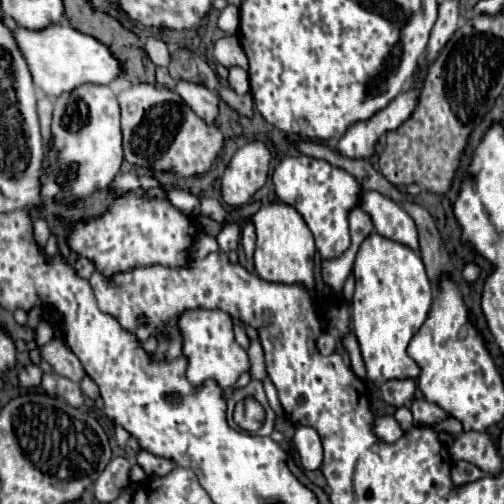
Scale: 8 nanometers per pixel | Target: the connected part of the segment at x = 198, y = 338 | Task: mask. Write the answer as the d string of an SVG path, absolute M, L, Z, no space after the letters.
M186 309L178 315L176 325L182 333L182 355L188 361L186 379L194 385L194 389L200 389L208 379L214 379L222 389L226 389L232 387L244 371L248 371L248 355L234 341L232 319L228 313L220 309Z

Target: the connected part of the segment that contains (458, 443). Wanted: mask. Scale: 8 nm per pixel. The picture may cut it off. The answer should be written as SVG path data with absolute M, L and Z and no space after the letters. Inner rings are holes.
M462 433L454 439L450 447L450 455L454 461L468 461L480 467L488 475L498 475L502 469L502 457L498 455L496 443L486 433Z

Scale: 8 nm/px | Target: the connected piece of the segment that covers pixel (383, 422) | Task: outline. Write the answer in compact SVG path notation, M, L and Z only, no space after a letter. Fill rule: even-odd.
M392 415L376 417L374 425L372 425L372 431L376 433L376 437L380 437L380 441L388 441L388 443L398 441L404 433Z

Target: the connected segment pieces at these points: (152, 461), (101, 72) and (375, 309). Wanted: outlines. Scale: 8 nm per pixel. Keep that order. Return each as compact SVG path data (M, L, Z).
M140 451L138 457L136 457L136 463L138 463L148 475L158 475L158 477L170 473L170 471L176 467L176 463L174 463L172 459L156 457L156 455L148 453L148 451Z
M60 21L60 25L48 25L48 29L12 29L16 37L16 45L20 45L20 53L28 63L28 69L34 77L34 85L44 91L48 97L58 97L64 91L72 91L84 83L94 85L108 85L120 75L120 63L114 59L110 49L96 41L90 35L84 35L68 25L68 21Z
M370 233L356 253L354 281L356 281L356 291L354 291L354 301L352 301L352 325L354 325L356 339L360 343L364 363L366 363L366 379L378 385L390 379L416 379L420 369L408 357L406 347L410 339L414 337L414 333L420 329L420 325L426 321L430 303L432 303L432 287L430 287L420 255L402 243L386 239L378 233Z

